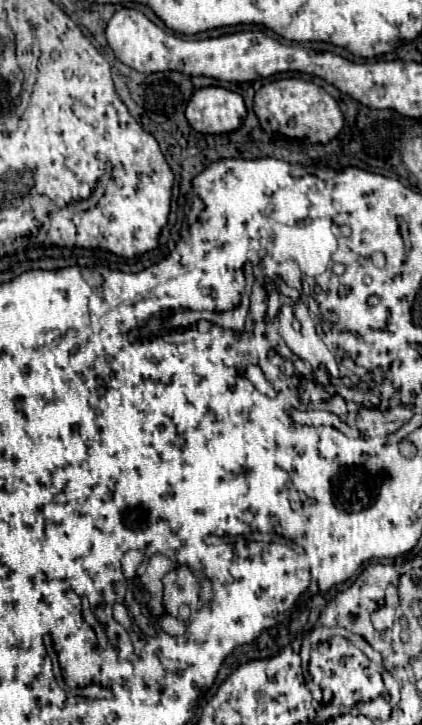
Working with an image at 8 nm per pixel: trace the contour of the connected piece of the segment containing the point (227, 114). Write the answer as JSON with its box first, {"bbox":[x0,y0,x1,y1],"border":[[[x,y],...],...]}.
{"bbox":[186,87,246,133],"border":[[[224,87],[196,89],[186,107],[188,123],[200,133],[230,133],[246,119],[244,99]]]}

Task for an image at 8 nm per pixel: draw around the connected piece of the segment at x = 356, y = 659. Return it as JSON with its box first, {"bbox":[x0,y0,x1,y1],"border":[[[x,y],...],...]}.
{"bbox":[310,641,384,705],"border":[[[330,641],[314,645],[310,653],[310,677],[322,689],[324,703],[340,703],[340,705],[356,705],[360,701],[368,701],[378,697],[384,691],[382,671],[376,667],[358,647],[354,645],[332,645]]]}

